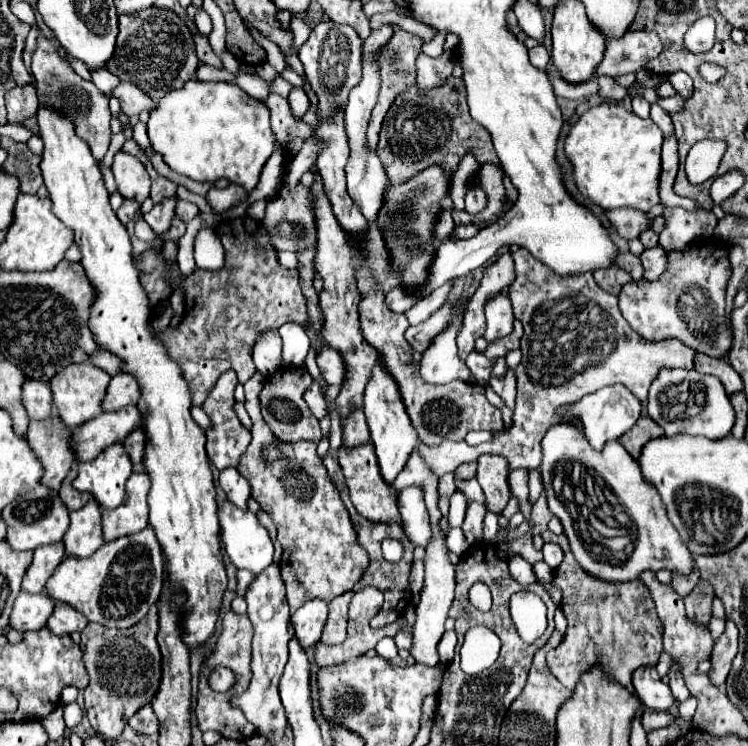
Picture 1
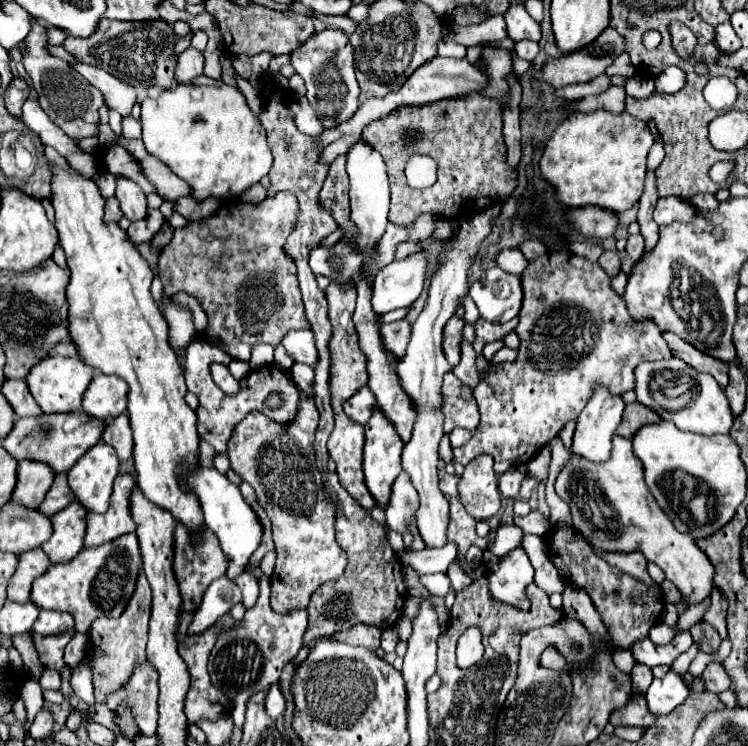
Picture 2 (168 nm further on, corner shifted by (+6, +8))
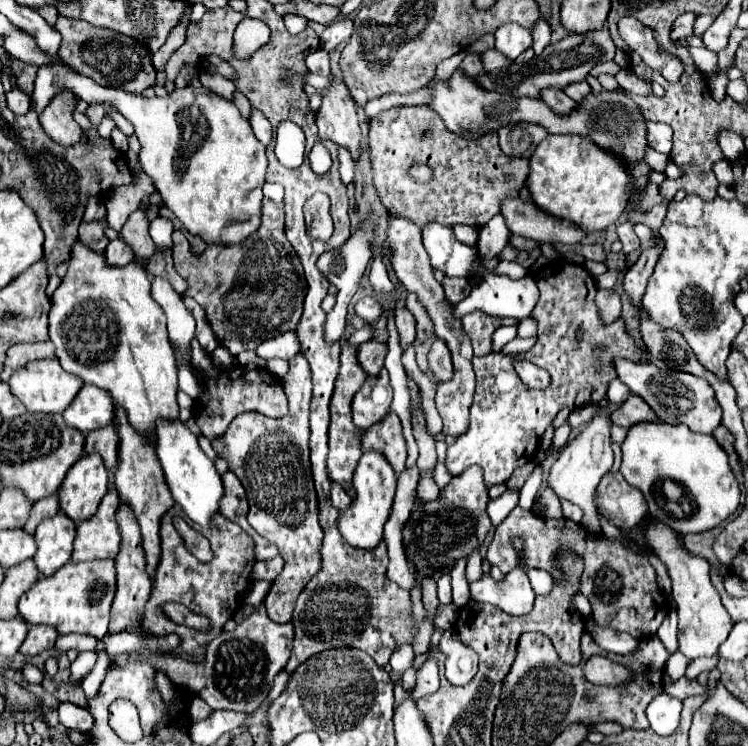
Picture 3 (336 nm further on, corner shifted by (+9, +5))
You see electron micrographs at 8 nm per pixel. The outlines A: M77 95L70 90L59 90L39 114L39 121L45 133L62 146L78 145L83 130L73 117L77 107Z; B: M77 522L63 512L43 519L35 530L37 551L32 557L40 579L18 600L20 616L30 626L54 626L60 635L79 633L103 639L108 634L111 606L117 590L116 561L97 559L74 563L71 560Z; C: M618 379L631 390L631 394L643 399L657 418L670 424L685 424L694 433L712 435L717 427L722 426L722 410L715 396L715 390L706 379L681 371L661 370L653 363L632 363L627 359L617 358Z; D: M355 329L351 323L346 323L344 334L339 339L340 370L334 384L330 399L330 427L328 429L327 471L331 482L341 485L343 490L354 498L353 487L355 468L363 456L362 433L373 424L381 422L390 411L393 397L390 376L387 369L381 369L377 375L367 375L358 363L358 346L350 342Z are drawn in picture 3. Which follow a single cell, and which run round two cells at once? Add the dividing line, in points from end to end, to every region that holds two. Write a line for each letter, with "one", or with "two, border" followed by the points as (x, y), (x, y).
A: one
B: two, border (70, 560), (62, 564), (51, 574), (40, 576)
C: one
D: two, border (367, 375), (352, 396), (350, 402), (351, 420), (363, 430)

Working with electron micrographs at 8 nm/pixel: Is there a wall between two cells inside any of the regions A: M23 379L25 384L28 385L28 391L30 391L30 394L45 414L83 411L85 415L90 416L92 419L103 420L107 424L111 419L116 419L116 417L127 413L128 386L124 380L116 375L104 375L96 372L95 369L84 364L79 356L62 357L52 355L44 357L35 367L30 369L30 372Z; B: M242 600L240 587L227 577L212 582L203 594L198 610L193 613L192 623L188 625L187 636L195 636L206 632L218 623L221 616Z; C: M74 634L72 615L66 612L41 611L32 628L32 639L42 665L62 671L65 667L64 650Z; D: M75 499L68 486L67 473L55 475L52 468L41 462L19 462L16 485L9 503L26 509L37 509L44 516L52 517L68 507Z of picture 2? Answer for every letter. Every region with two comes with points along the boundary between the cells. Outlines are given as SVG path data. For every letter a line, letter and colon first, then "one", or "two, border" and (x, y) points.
A: two, border (96, 372), (81, 397), (81, 410)
B: one
C: two, border (74, 629), (53, 635), (32, 633)
D: two, border (55, 475), (47, 492), (37, 508)

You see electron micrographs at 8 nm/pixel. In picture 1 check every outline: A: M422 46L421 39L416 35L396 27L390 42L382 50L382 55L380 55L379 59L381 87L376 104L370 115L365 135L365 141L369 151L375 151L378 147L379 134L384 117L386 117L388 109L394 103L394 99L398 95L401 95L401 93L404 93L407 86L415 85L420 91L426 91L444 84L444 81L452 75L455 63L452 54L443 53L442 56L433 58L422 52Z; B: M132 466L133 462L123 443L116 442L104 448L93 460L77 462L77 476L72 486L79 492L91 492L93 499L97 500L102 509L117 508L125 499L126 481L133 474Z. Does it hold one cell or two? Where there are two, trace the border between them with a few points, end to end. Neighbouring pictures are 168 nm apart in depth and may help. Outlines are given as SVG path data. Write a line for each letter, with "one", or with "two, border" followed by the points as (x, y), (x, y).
A: two, border (421, 51), (417, 54), (414, 61), (415, 84)
B: one

